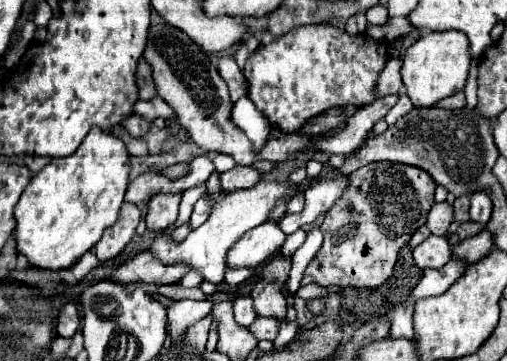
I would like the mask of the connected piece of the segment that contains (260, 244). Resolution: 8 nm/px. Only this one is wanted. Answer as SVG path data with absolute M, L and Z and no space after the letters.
M266 221L238 239L236 247L228 251L228 269L258 267L276 253L284 243L284 233L276 221Z

